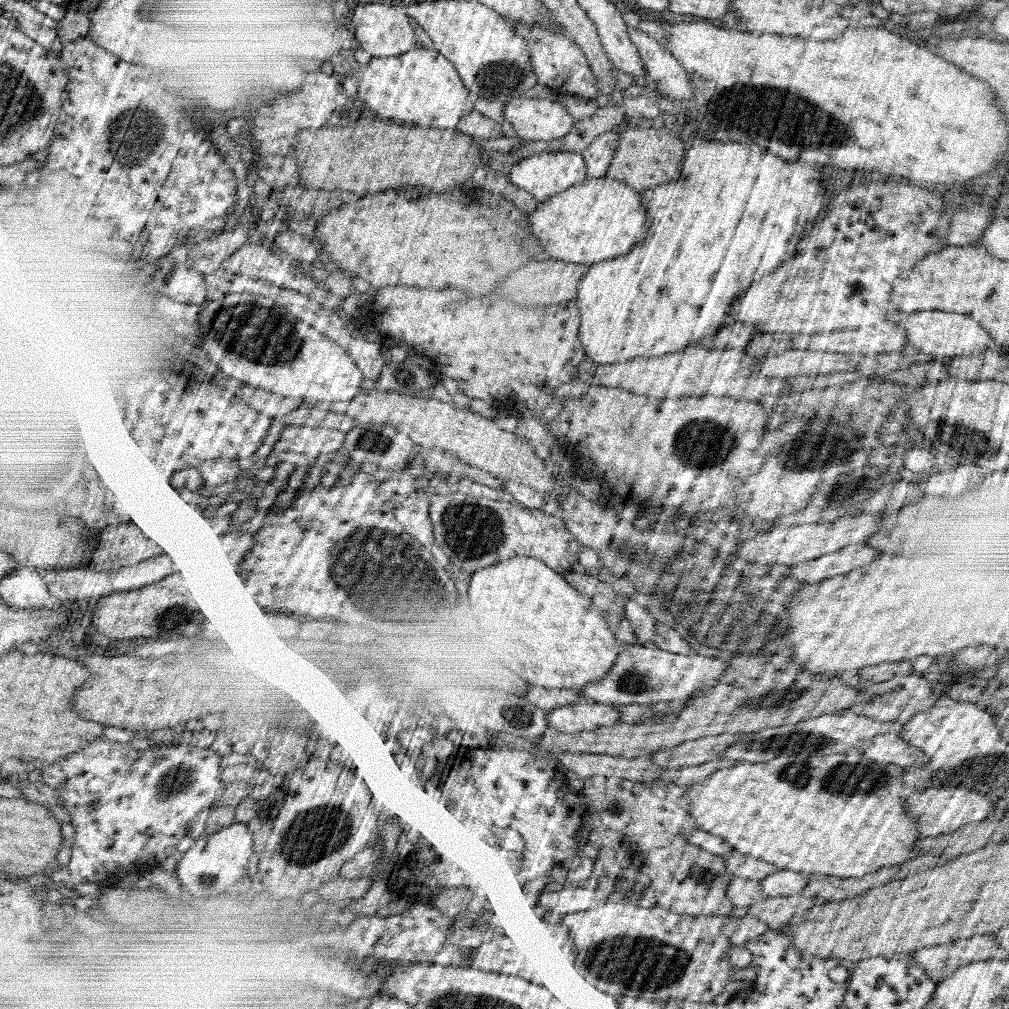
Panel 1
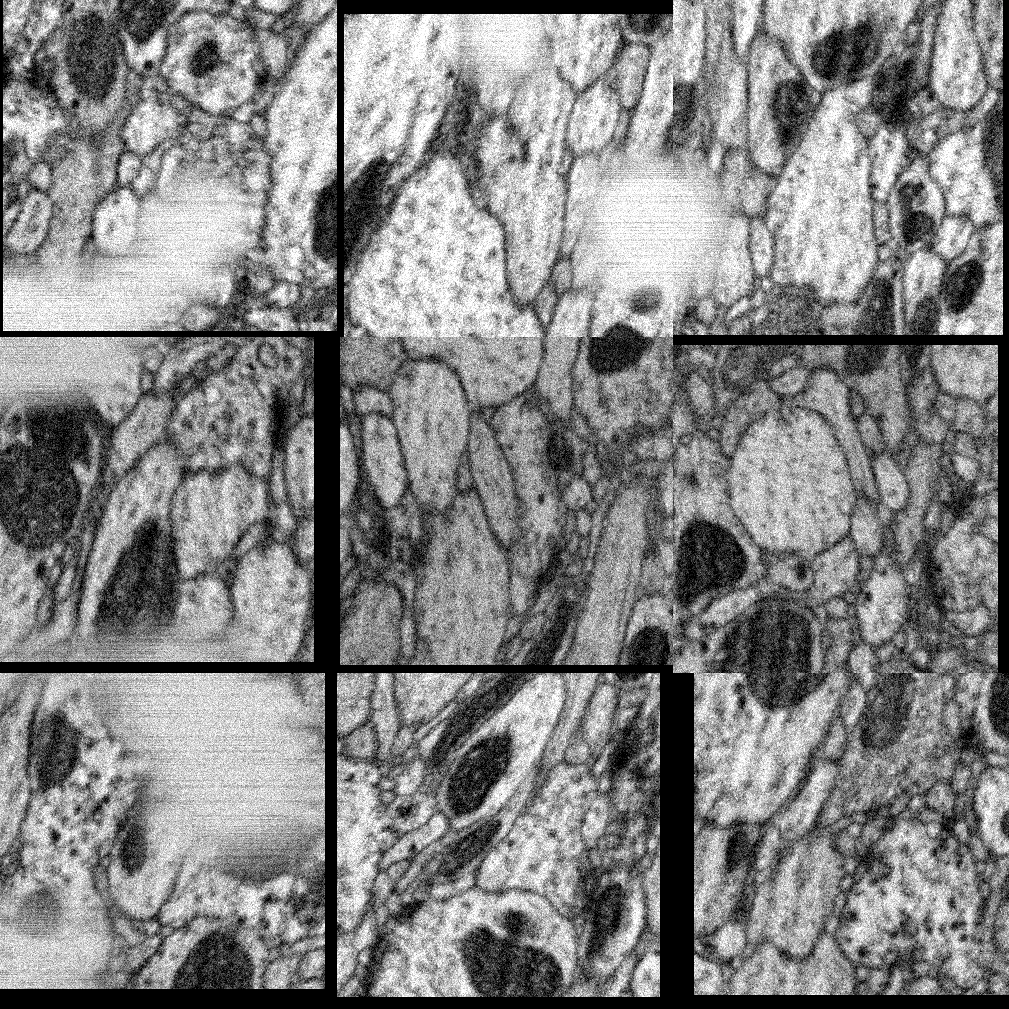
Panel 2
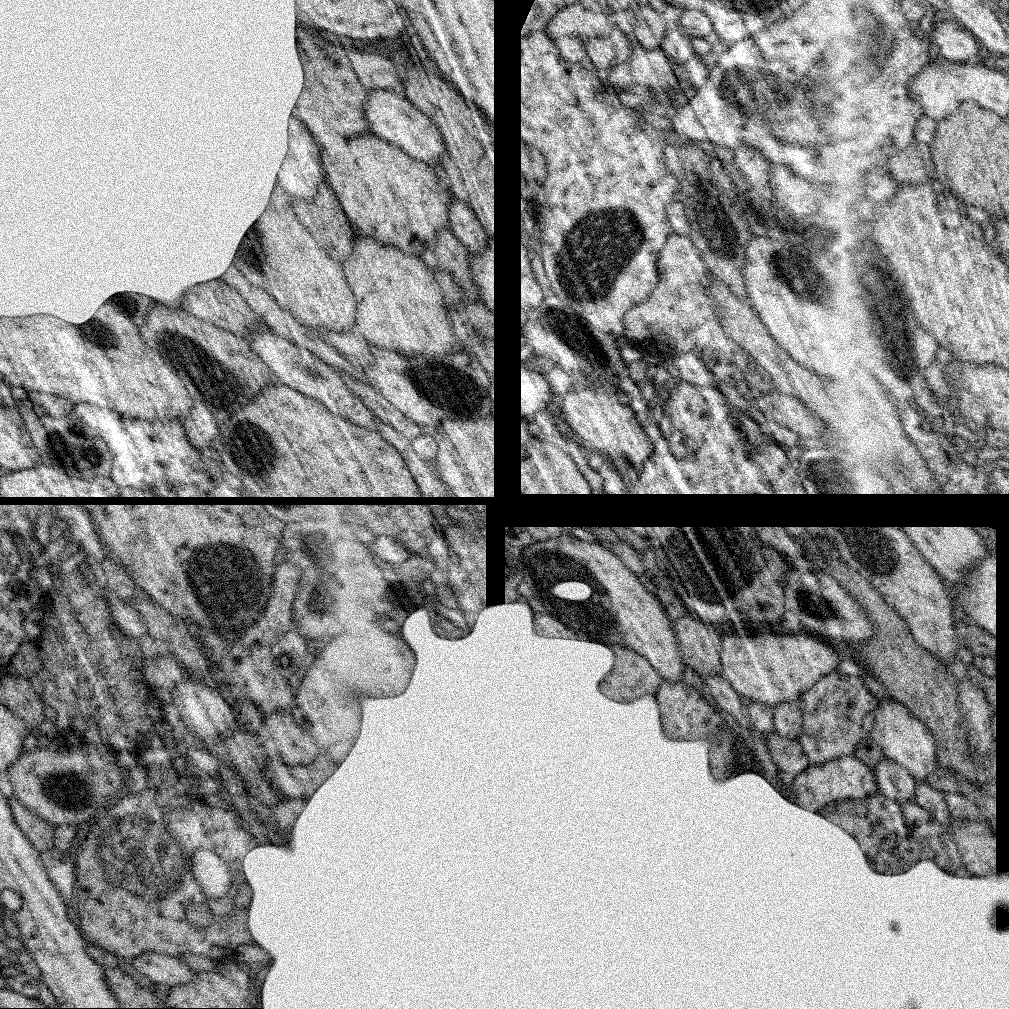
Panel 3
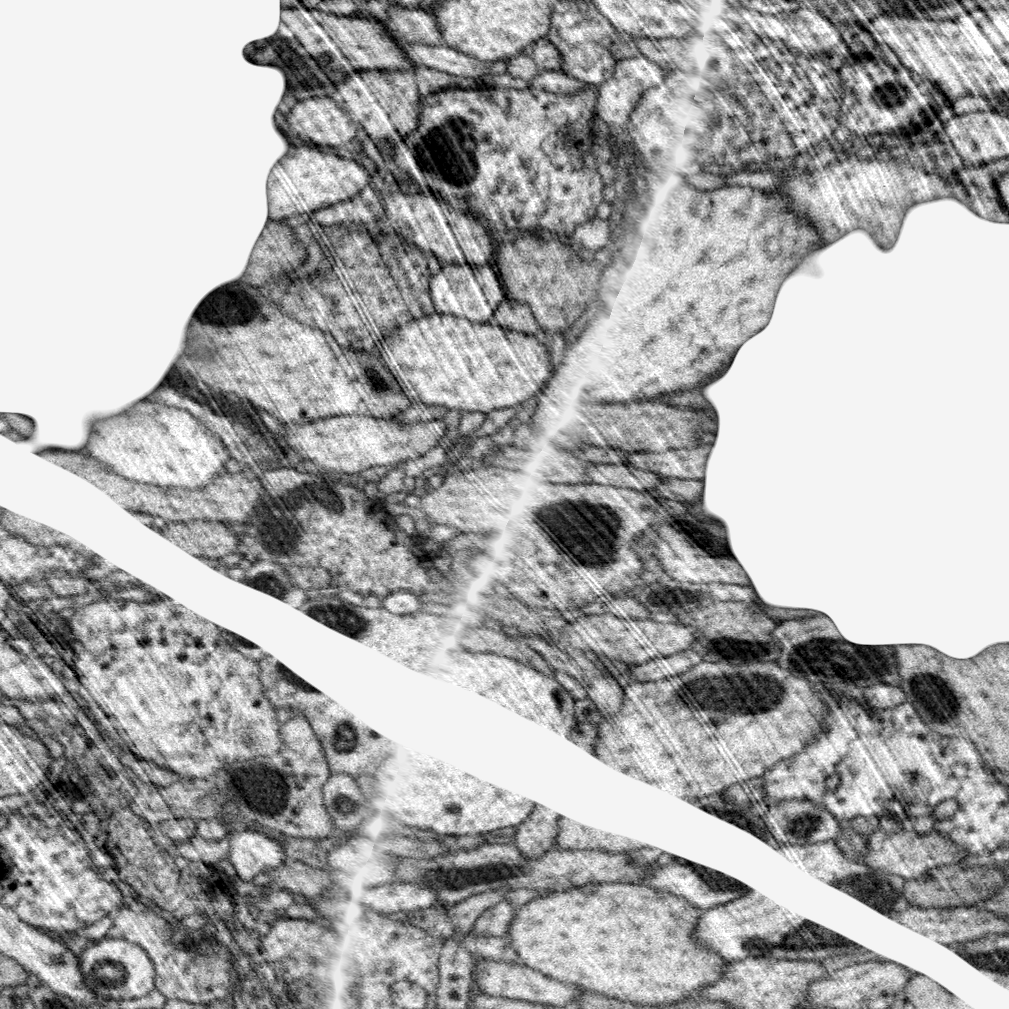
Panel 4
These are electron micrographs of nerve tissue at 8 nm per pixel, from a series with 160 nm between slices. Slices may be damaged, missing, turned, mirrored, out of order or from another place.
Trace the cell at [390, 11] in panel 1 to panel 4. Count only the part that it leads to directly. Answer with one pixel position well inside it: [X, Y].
[321, 120]

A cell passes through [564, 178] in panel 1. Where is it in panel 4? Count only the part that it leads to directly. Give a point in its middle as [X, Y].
[477, 295]

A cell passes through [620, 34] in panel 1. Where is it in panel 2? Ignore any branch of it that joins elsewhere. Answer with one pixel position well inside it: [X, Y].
[183, 354]

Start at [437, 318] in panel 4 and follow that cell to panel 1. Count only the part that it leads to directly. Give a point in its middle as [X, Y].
[598, 220]

